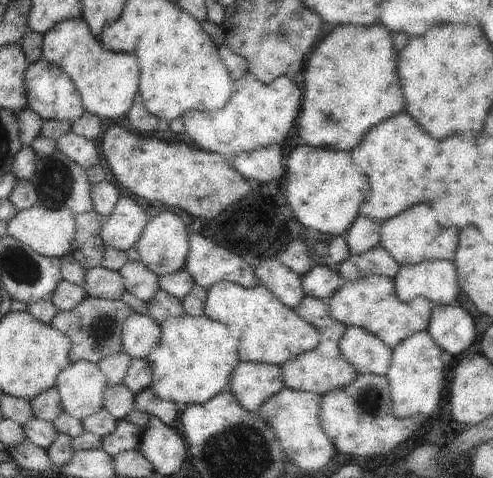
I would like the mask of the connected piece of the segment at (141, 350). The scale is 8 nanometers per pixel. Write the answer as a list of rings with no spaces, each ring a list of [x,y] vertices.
[[[133,313],[124,322],[124,352],[132,359],[145,359],[157,345],[160,325],[150,316]]]

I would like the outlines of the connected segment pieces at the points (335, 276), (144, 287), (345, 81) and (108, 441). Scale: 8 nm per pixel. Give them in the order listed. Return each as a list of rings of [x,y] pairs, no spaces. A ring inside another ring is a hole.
[[[314,265],[301,276],[301,281],[306,295],[326,300],[347,280],[340,276],[336,268],[328,265]]]
[[[128,261],[119,273],[122,275],[125,290],[144,302],[148,303],[160,289],[159,276],[149,271],[142,261]]]
[[[382,24],[332,26],[330,32],[313,46],[302,70],[304,98],[296,116],[296,130],[304,144],[351,151],[368,134],[370,126],[376,126],[378,122],[404,111],[404,96],[398,80],[400,76],[396,74],[396,58],[398,54],[394,52],[390,32]]]
[[[125,418],[117,422],[109,435],[104,435],[101,439],[101,449],[107,452],[111,457],[122,451],[137,450],[140,444],[140,437],[143,429]]]

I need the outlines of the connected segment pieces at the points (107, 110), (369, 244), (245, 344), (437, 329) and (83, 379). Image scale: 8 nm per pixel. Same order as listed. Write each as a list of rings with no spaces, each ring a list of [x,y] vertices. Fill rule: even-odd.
[[[81,17],[62,21],[43,34],[40,59],[65,69],[81,95],[86,113],[99,116],[102,120],[114,120],[126,116],[132,108],[132,100],[140,88],[138,80],[141,72],[136,56],[106,48]]]
[[[359,214],[343,235],[351,254],[360,254],[380,245],[380,227],[379,221]]]
[[[226,281],[213,284],[205,298],[203,315],[226,324],[238,324],[242,328],[240,361],[281,365],[316,348],[321,342],[321,331],[316,326],[299,317],[295,309],[284,304],[261,284],[254,288],[244,288]]]
[[[459,304],[433,305],[427,331],[439,346],[454,356],[462,354],[476,340],[474,320]]]
[[[92,361],[70,363],[57,376],[55,387],[61,396],[63,410],[82,420],[104,408],[108,375]]]

